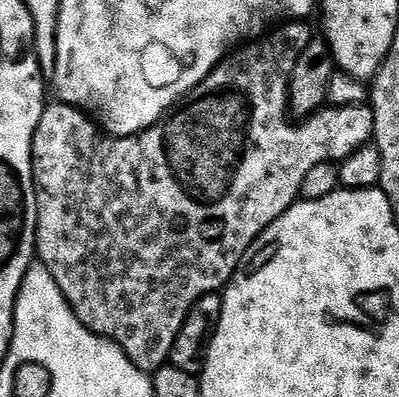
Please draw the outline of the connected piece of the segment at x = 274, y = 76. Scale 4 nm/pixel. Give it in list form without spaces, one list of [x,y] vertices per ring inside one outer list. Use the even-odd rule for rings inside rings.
[[[307,22],[284,23],[282,26],[276,27],[270,34],[232,52],[227,59],[222,60],[215,67],[210,76],[203,79],[182,103],[168,112],[159,123],[152,128],[146,128],[137,136],[112,139],[110,141],[112,143],[111,160],[107,156],[103,156],[99,160],[99,143],[105,139],[105,136],[100,125],[92,122],[86,112],[72,108],[70,104],[62,102],[48,103],[43,110],[43,117],[37,126],[35,141],[31,147],[31,161],[35,171],[37,210],[39,211],[38,259],[47,267],[49,274],[53,274],[61,294],[67,303],[74,308],[75,316],[80,322],[90,332],[95,332],[97,335],[122,346],[127,357],[142,372],[154,374],[168,363],[167,355],[179,344],[179,335],[187,321],[187,313],[195,307],[201,297],[210,296],[226,289],[227,285],[231,283],[232,276],[242,264],[244,256],[250,250],[252,242],[270,224],[277,222],[277,218],[281,218],[281,214],[288,212],[300,199],[305,174],[309,174],[309,170],[313,170],[313,166],[346,160],[349,154],[353,154],[358,148],[362,148],[375,135],[375,114],[367,106],[358,108],[332,108],[327,106],[314,113],[313,118],[300,123],[303,124],[300,128],[291,124],[292,117],[289,115],[291,75],[294,74],[297,62],[313,39],[309,25],[310,23]],[[98,172],[101,179],[111,179],[113,183],[119,184],[119,192],[102,192],[101,189],[94,188],[91,183],[94,182],[95,175]]]

